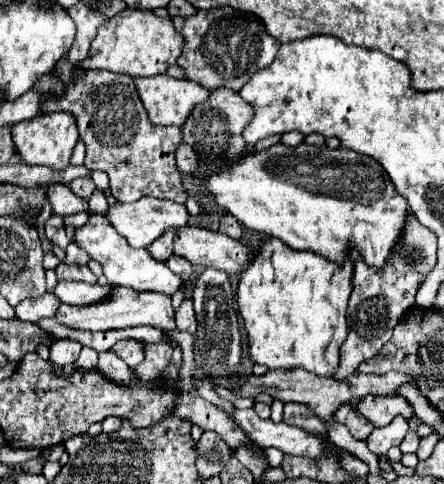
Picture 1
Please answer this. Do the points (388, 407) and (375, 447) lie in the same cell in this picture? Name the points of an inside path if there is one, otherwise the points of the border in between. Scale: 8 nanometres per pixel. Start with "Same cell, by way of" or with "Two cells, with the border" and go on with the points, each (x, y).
Two cells, with the border (374, 428), (386, 427), (398, 416), (404, 417), (411, 423)

